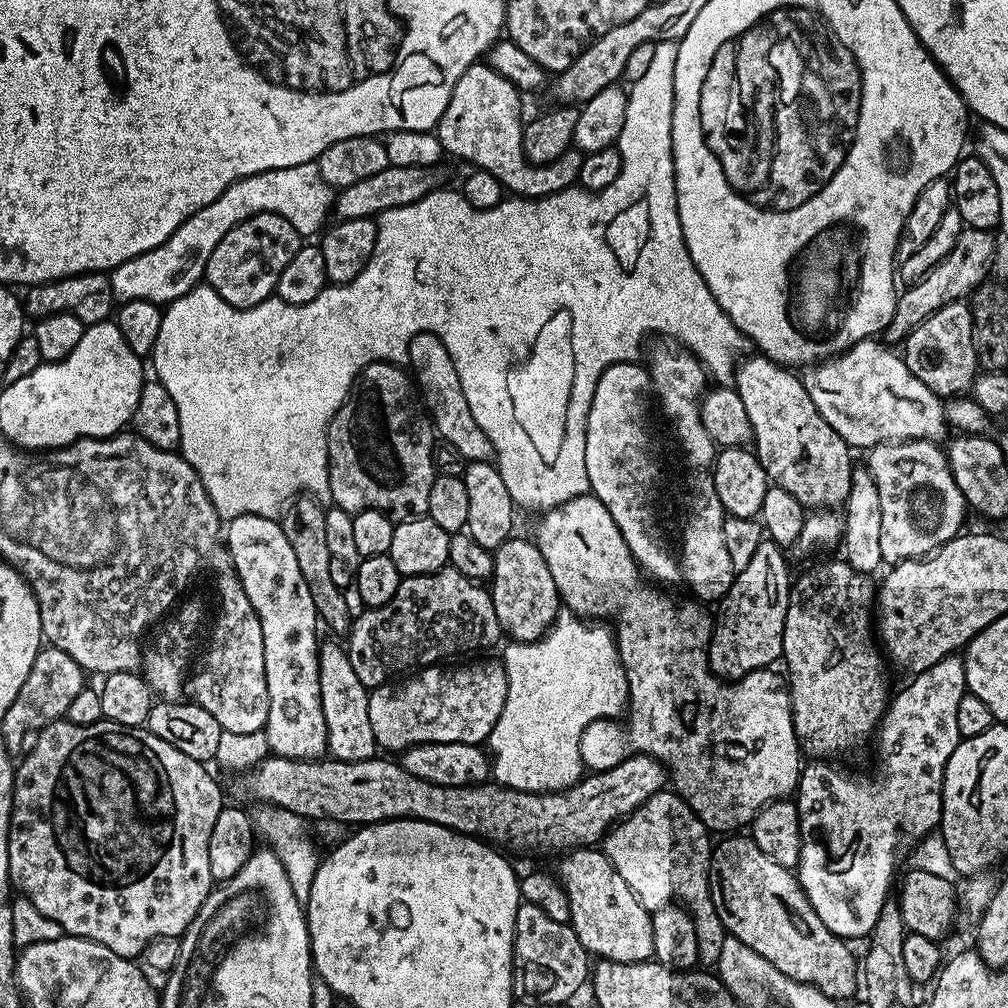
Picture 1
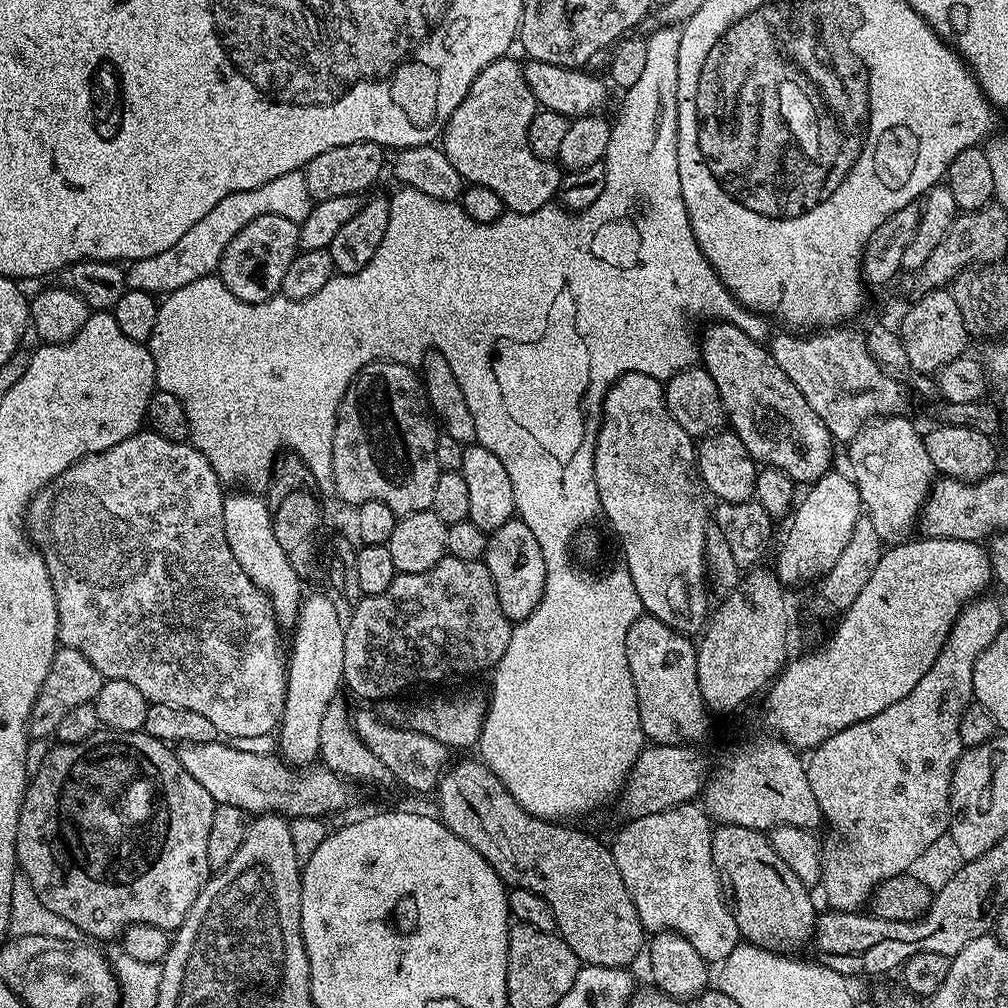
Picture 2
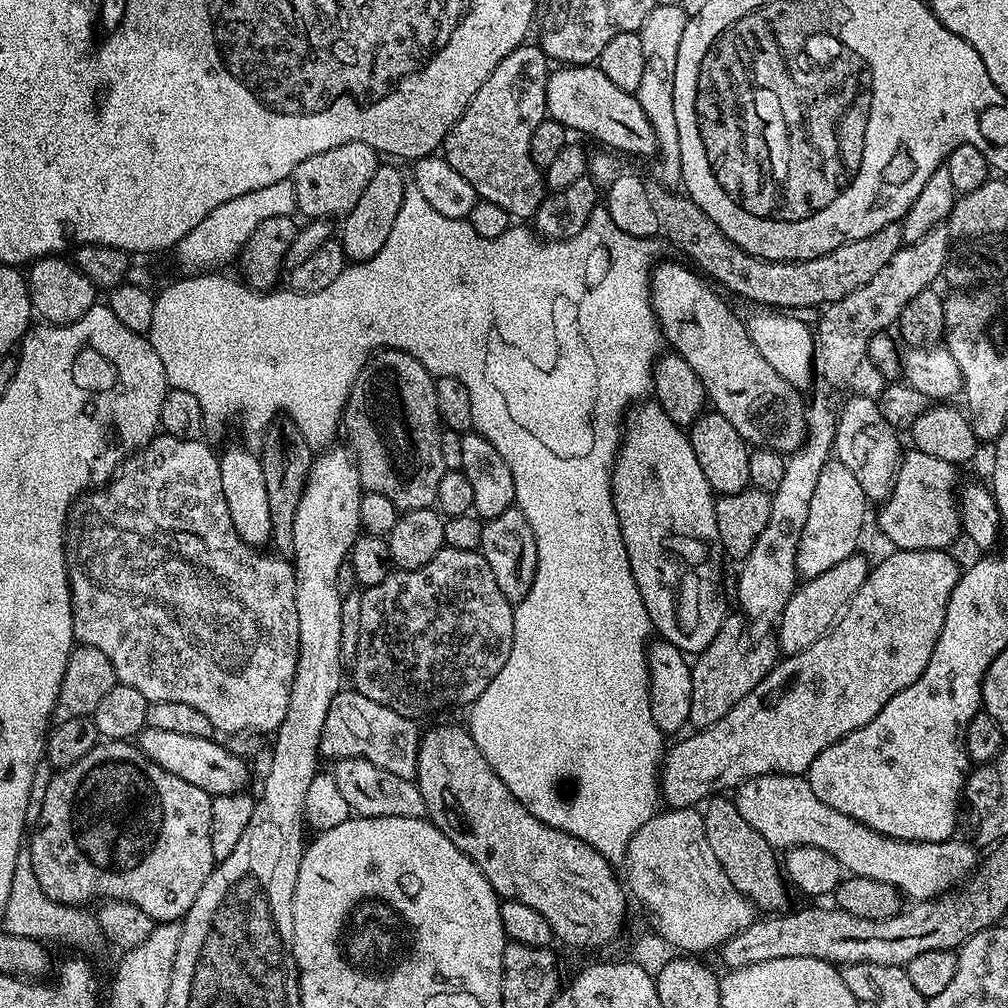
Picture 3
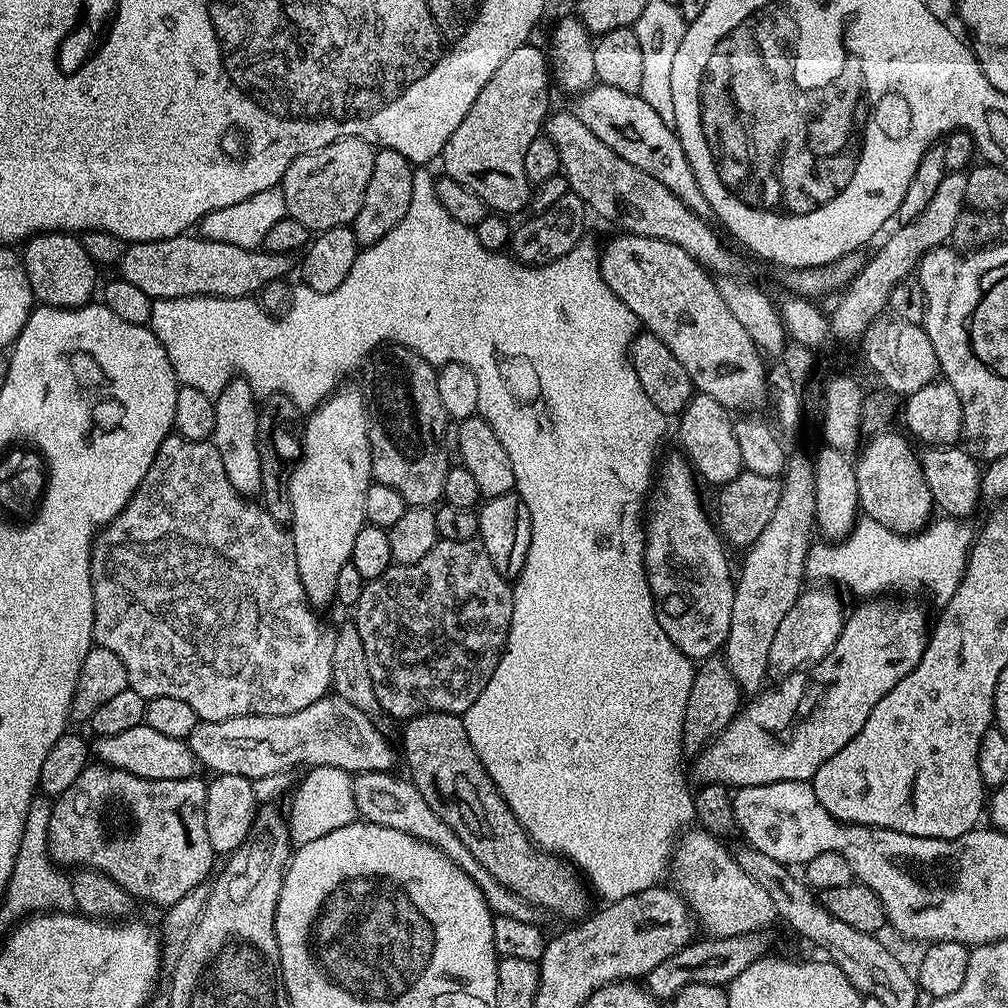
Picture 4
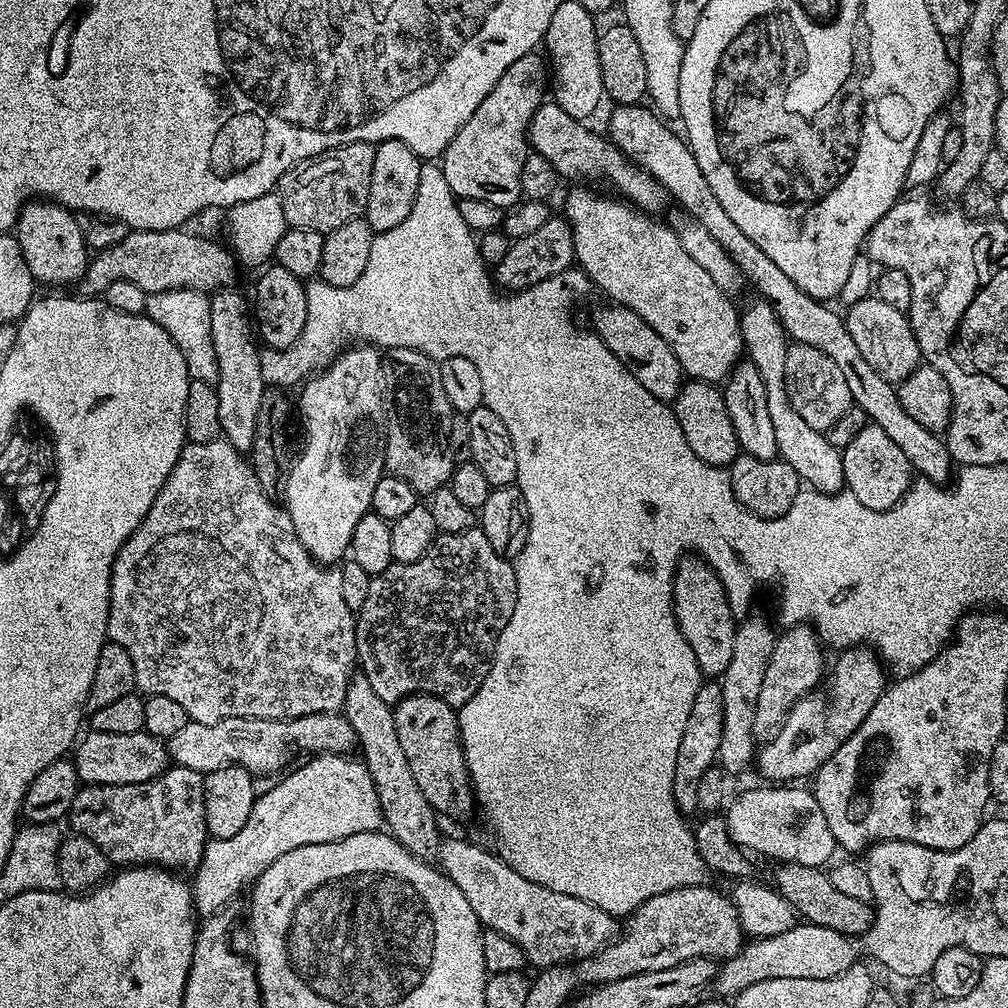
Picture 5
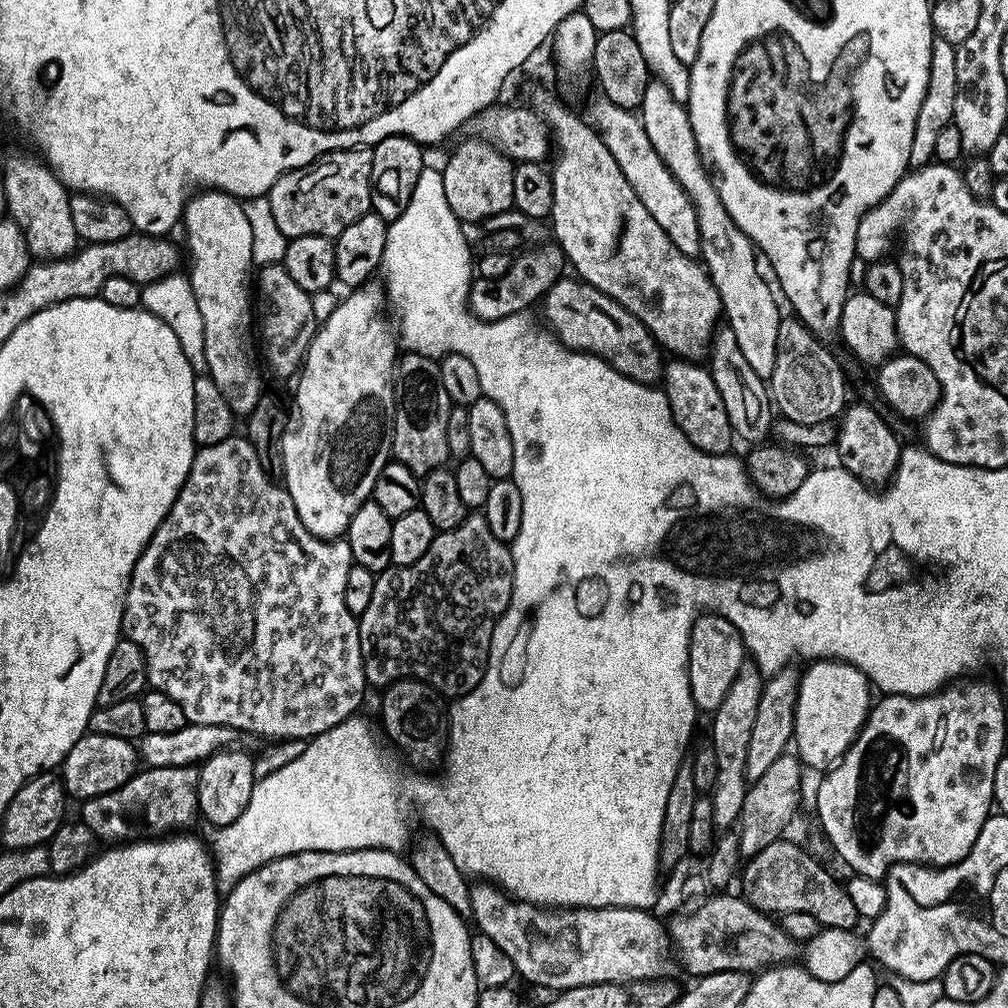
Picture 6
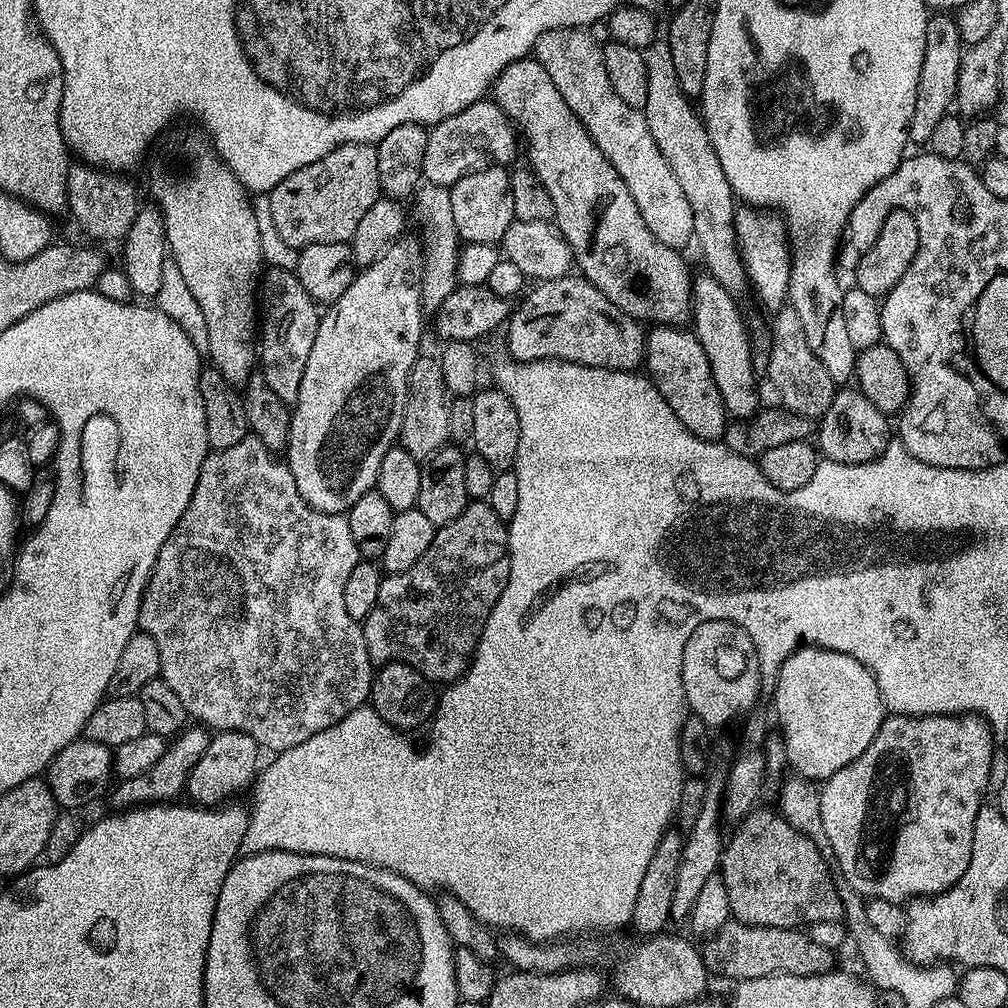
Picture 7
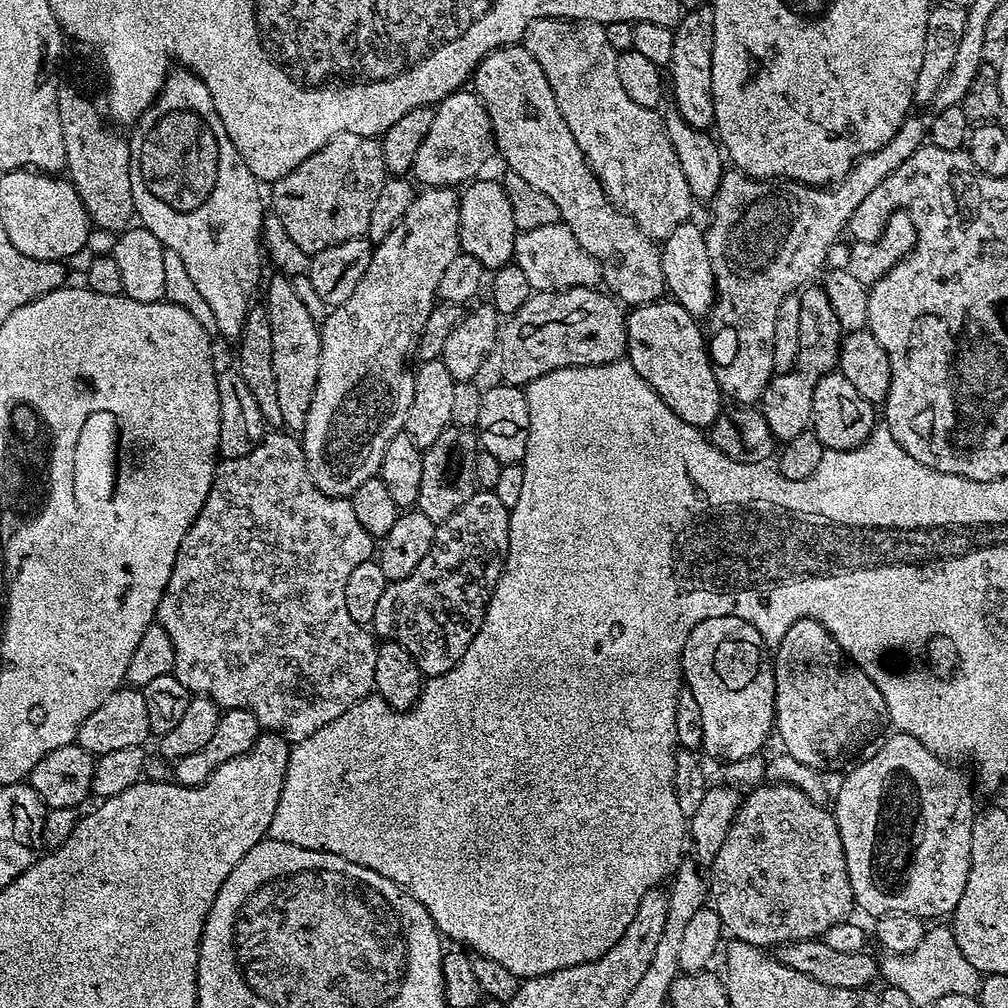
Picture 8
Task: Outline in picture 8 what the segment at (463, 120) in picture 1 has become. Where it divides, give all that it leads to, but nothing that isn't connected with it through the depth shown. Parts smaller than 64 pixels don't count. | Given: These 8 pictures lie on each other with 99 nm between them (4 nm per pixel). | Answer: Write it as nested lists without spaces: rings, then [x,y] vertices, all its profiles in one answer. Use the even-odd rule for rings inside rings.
[[[477,178],[463,185],[460,192],[460,251],[470,254],[470,258],[478,258],[485,270],[495,270],[513,263],[517,230],[503,183],[499,179],[484,179]]]

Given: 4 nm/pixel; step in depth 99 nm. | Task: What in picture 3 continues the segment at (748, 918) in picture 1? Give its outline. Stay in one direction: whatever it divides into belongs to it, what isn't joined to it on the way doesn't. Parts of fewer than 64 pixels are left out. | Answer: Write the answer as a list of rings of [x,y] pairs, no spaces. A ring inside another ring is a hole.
[[[717,794],[703,805],[702,815],[706,842],[710,842],[710,850],[714,850],[714,858],[722,862],[722,870],[726,870],[726,878],[730,878],[737,892],[747,896],[761,913],[776,914],[787,909],[790,888],[786,883],[777,849],[772,848],[770,842],[766,842],[766,838],[762,838],[762,834],[758,834],[758,830],[750,826],[750,822],[746,822],[742,814],[738,814],[735,799]]]

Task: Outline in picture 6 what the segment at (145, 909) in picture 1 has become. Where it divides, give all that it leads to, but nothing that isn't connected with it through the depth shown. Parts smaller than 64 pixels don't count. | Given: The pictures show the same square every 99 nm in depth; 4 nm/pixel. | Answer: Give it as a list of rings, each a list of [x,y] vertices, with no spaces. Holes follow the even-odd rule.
[[[149,768],[137,771],[118,790],[83,801],[82,823],[104,842],[131,842],[137,838],[160,838],[184,830],[198,816],[198,778],[200,769]]]

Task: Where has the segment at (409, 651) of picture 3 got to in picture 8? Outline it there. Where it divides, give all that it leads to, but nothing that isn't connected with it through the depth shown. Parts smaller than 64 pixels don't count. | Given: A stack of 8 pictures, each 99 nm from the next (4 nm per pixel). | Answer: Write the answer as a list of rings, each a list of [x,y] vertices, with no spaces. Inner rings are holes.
[[[477,490],[470,502],[458,506],[450,518],[436,525],[434,542],[430,550],[426,550],[426,558],[418,562],[414,574],[385,586],[385,593],[375,607],[371,631],[381,641],[393,640],[398,642],[398,646],[406,646],[425,677],[449,672],[462,654],[466,654],[470,642],[474,642],[474,634],[478,634],[482,626],[494,586],[504,573],[504,563],[508,557],[509,515],[510,509],[502,506],[495,490]]]

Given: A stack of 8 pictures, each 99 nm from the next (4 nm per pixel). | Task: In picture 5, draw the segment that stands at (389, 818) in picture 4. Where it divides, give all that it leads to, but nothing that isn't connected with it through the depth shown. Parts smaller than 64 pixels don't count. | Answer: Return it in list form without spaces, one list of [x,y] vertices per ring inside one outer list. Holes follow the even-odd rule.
[[[452,836],[441,839],[438,864],[445,876],[449,876],[466,894],[466,902],[470,902],[470,910],[480,919],[481,925],[487,931],[506,934],[518,946],[533,969],[543,970],[552,968],[556,964],[567,964],[577,960],[584,960],[600,951],[617,935],[618,920],[606,910],[586,902],[582,898],[574,898],[570,894],[558,894],[558,890],[550,890],[538,882],[530,882],[530,878],[522,878],[518,870],[514,870],[505,860],[500,859],[495,851],[487,852],[476,844],[467,844],[464,840]]]

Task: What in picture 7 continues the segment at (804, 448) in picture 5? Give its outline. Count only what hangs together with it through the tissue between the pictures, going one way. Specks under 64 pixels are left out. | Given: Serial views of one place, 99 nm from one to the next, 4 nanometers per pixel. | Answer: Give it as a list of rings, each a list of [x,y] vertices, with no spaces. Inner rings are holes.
[[[658,38],[643,53],[649,93],[646,94],[646,106],[642,111],[650,134],[666,158],[670,170],[674,170],[674,178],[678,178],[678,186],[682,186],[686,202],[690,202],[690,210],[694,214],[692,235],[695,243],[700,243],[700,256],[708,267],[705,268],[707,275],[713,276],[722,286],[726,286],[728,292],[740,294],[746,288],[746,277],[734,234],[737,197],[732,195],[730,182],[726,182],[722,162],[718,162],[718,154],[714,154],[713,144],[701,115],[694,106],[692,108],[691,99],[678,84],[668,42]]]

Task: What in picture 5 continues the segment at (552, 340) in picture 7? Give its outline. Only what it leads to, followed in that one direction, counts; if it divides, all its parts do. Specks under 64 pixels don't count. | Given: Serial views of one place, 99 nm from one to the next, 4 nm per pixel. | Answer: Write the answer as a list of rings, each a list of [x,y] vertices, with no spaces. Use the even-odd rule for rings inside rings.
[[[615,302],[605,305],[605,308],[593,310],[591,331],[603,338],[614,358],[618,358],[618,362],[622,362],[622,366],[626,366],[630,374],[634,374],[634,378],[638,378],[638,382],[642,382],[642,386],[646,386],[646,390],[654,394],[654,398],[665,402],[675,401],[686,377],[680,369],[678,358],[674,358],[674,350],[670,350],[670,346],[666,346],[666,342],[658,338],[656,331],[646,326],[646,322],[638,318],[638,314],[634,314],[634,310],[622,308]]]

